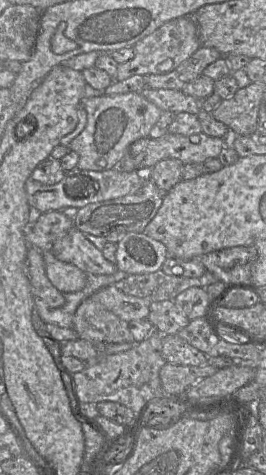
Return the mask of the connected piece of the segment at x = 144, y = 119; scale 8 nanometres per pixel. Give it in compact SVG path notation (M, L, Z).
M139 92L84 97L81 106L87 112L87 123L69 149L79 155L77 168L92 171L118 167L132 143L155 133L155 125L163 112Z

